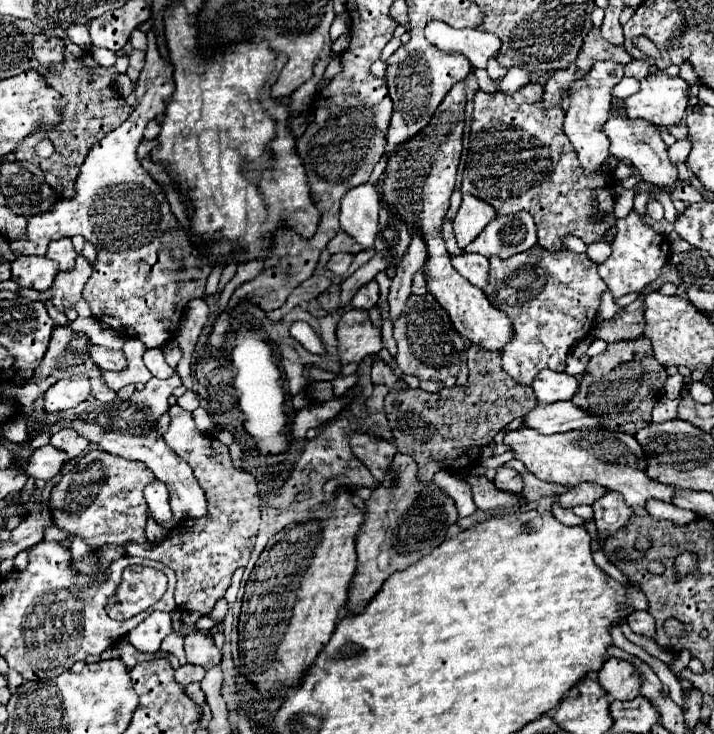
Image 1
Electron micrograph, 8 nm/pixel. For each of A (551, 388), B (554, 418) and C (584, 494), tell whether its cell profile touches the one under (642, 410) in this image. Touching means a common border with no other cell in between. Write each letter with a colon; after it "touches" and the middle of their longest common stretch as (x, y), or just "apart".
A: touches (578, 388)
B: touches (587, 411)
C: apart

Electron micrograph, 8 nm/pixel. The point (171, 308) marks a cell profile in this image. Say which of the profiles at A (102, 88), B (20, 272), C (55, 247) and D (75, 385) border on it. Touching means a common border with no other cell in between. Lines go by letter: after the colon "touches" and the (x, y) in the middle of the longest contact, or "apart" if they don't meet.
A: touches (88, 153)
B: touches (31, 255)
C: touches (55, 239)
D: apart

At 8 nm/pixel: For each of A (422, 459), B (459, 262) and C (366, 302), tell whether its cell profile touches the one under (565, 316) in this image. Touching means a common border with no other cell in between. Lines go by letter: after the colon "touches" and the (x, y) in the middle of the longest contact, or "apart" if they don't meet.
A: touches (509, 374)
B: touches (488, 273)
C: apart

